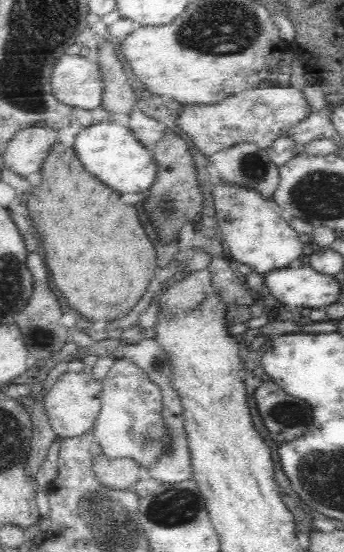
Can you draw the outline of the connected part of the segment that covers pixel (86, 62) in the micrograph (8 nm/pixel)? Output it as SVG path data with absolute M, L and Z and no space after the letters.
M91 54L61 56L52 72L51 85L56 98L66 105L86 110L103 105L104 77Z

